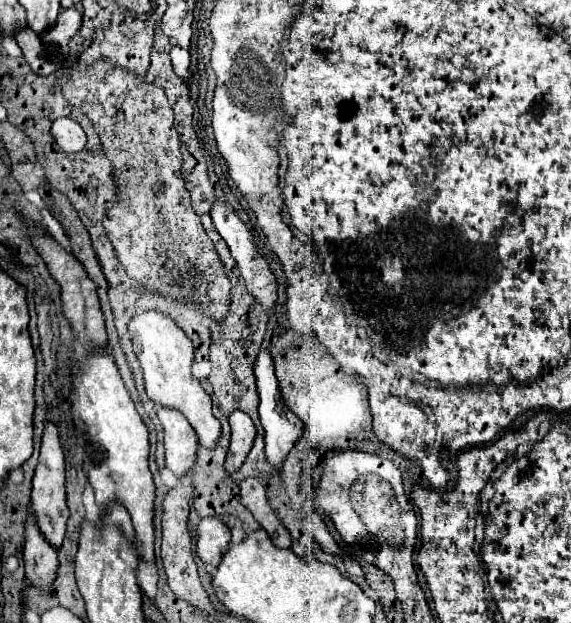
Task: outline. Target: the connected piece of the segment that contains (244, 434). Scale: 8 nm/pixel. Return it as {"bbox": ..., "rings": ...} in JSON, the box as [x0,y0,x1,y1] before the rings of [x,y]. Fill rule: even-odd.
{"bbox":[225,410,255,474],"rings":[[[233,410],[229,416],[229,426],[231,426],[231,444],[225,460],[225,470],[231,474],[239,470],[243,460],[247,458],[253,440],[255,440],[255,424],[249,418],[247,412],[243,410]]]}

